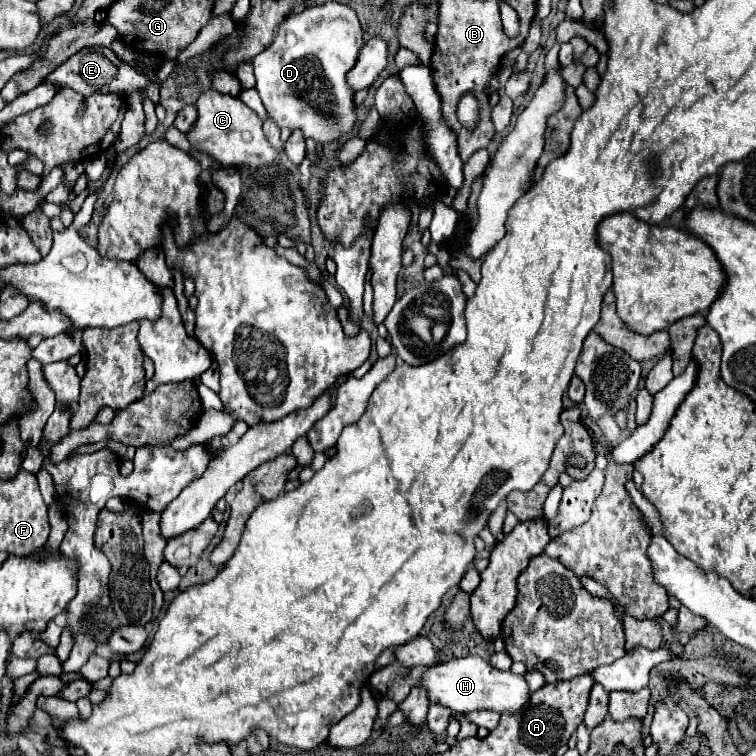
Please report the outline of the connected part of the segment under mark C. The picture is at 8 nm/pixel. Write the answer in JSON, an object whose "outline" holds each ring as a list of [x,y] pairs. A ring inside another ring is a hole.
{"outline":[[[210,88],[196,100],[196,110],[198,110],[198,120],[186,132],[186,138],[192,150],[208,154],[218,166],[226,168],[236,164],[248,164],[252,168],[258,168],[282,160],[282,152],[276,152],[276,148],[268,144],[258,114],[254,112],[254,120],[252,120],[252,110],[246,104],[242,104],[240,98]]]}

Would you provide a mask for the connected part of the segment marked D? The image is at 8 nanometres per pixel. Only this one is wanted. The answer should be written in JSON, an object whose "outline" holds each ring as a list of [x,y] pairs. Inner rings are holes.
{"outline":[[[326,2],[320,6],[304,8],[302,12],[288,14],[278,26],[274,42],[254,58],[254,76],[256,90],[268,110],[268,116],[278,122],[280,128],[300,128],[306,138],[314,138],[318,144],[334,142],[342,134],[350,132],[356,122],[356,112],[352,104],[354,90],[346,84],[344,76],[354,66],[358,50],[362,48],[362,28],[356,18],[356,12],[340,2]]]}

